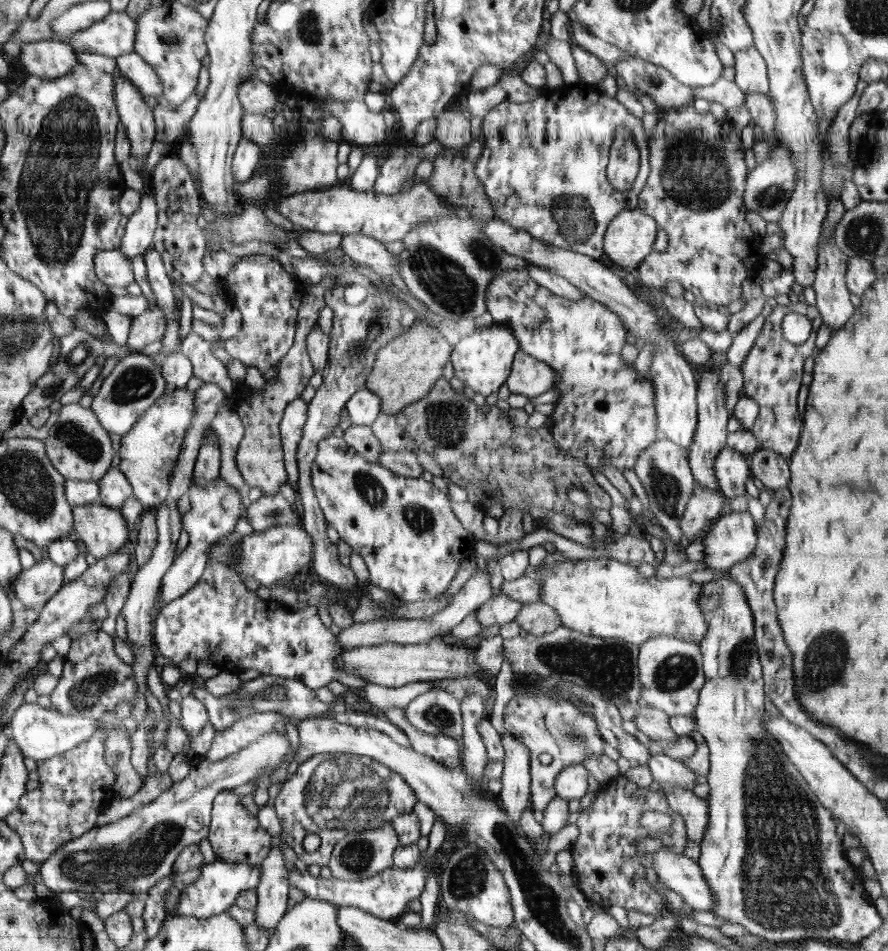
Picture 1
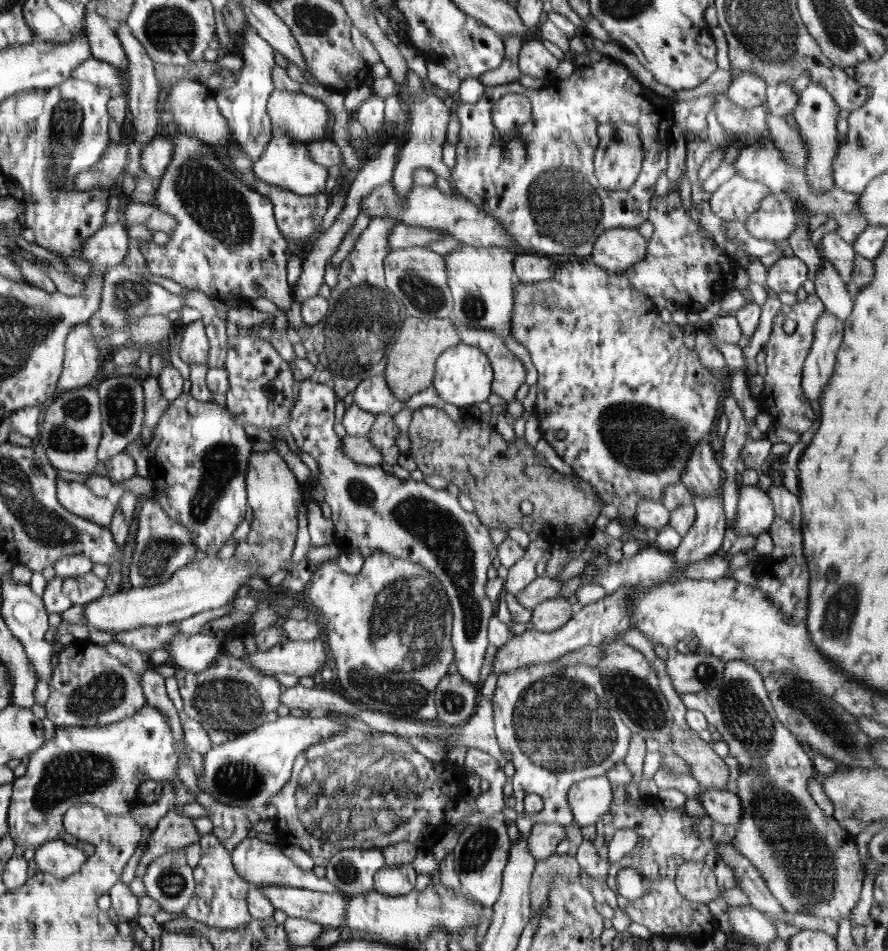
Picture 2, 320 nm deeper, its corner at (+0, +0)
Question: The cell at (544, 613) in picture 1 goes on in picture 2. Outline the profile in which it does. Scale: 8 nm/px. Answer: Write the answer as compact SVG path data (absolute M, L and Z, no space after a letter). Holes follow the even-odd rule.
M557 597L537 604L531 610L531 621L534 629L549 633L562 628L573 614L574 606L569 599Z

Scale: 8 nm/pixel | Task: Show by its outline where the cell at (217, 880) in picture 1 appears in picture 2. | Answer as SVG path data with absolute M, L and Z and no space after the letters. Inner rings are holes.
M247 838L235 851L231 853L232 866L238 872L240 878L244 878L256 888L265 886L291 886L294 888L303 888L306 890L315 890L318 892L331 892L344 894L339 888L326 878L317 878L313 871L304 872L300 870L288 856L282 854L282 850L278 850L274 844L262 842L258 838Z

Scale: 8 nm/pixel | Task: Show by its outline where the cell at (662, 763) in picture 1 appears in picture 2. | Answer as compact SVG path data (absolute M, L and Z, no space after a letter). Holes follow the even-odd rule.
M704 789L698 797L698 802L708 813L708 817L722 825L734 828L740 825L742 819L742 803L739 796L726 789Z

